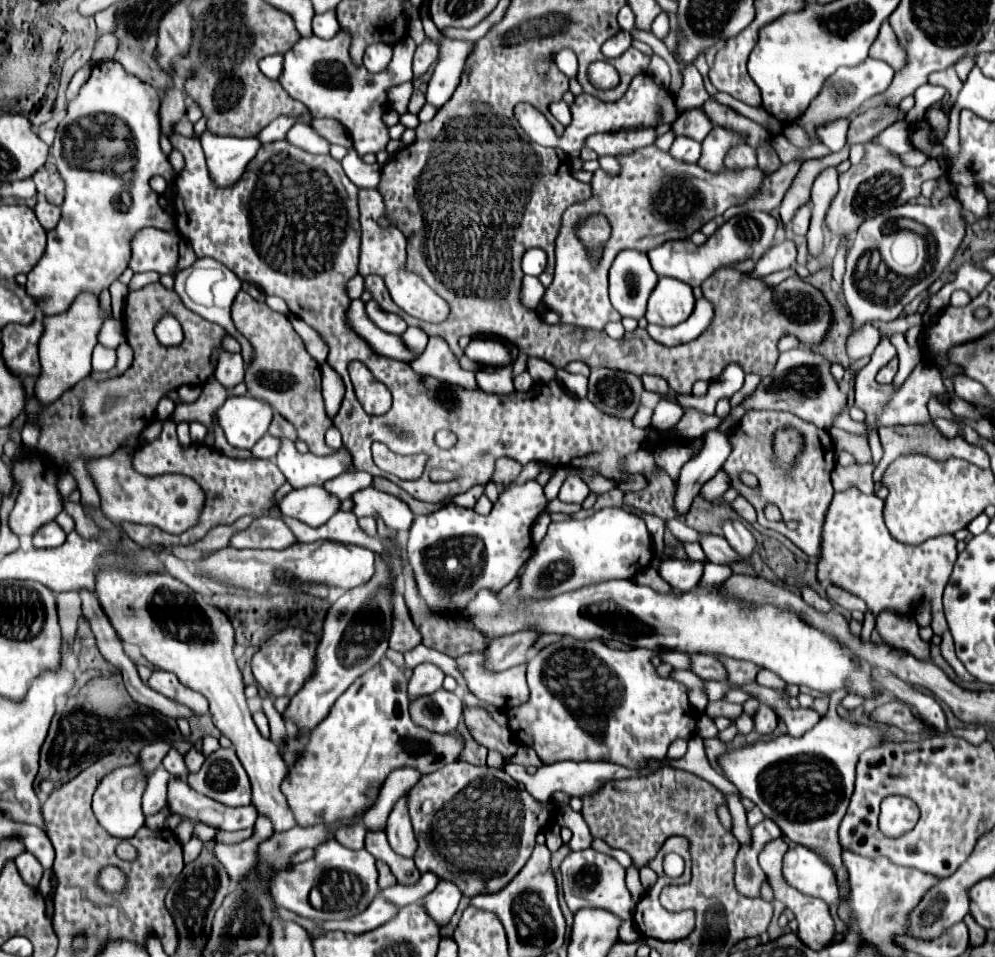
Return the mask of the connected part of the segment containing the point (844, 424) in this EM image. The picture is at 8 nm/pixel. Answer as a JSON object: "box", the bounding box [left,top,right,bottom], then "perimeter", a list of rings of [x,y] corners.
{"box":[833,408,865,434],"perimeter":[[[847,408],[841,410],[839,416],[835,416],[833,426],[843,428],[843,430],[847,430],[847,432],[857,432],[857,434],[863,434],[863,432],[865,432],[865,426],[863,426],[861,422],[853,422],[853,420],[849,418],[849,410],[847,410]]]}

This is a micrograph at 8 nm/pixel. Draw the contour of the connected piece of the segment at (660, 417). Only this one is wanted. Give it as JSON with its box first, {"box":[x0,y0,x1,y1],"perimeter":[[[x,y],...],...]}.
{"box":[651,400,683,432],"perimeter":[[[661,400],[655,406],[651,426],[659,432],[667,432],[667,430],[673,428],[673,424],[677,424],[677,420],[681,418],[681,412],[683,412],[683,408],[679,404],[673,404],[669,400]]]}

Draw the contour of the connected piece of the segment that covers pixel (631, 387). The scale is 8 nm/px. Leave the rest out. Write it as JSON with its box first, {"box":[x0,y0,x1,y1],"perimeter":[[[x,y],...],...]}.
{"box":[587,368,641,420],"perimeter":[[[593,368],[587,398],[605,414],[631,420],[641,406],[641,378],[611,368]]]}

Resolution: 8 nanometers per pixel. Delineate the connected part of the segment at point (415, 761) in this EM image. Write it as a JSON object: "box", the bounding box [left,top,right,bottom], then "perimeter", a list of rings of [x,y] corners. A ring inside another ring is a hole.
{"box":[281,658,465,826],"perimeter":[[[383,658],[381,664],[373,668],[373,672],[365,672],[365,676],[359,676],[349,686],[349,690],[339,696],[339,700],[333,704],[327,718],[311,730],[309,756],[305,756],[305,760],[297,760],[297,764],[289,768],[289,776],[281,786],[289,800],[289,806],[293,808],[293,814],[297,816],[299,826],[317,824],[319,812],[323,812],[323,820],[327,824],[347,820],[347,818],[357,820],[357,816],[363,816],[371,808],[373,800],[379,796],[379,790],[383,788],[387,776],[393,770],[411,766],[421,774],[429,774],[459,758],[459,754],[465,748],[465,738],[457,732],[439,734],[423,726],[417,726],[409,716],[407,704],[409,704],[407,676],[387,658]]]}

